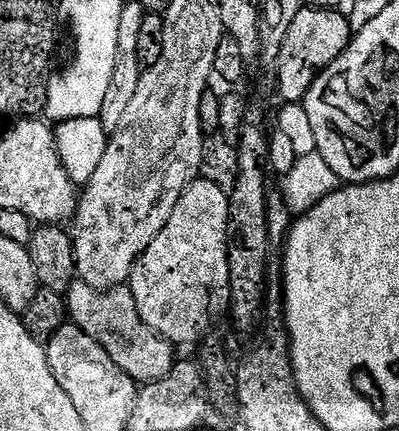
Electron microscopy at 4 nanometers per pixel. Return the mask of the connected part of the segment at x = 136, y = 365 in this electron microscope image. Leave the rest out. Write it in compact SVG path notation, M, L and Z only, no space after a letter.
M73 283L66 296L68 304L68 319L75 326L82 329L137 384L152 383L155 379L166 377L170 373L174 362L173 344L155 335L148 326L140 319L138 309L134 305L134 293L131 286L112 287L108 291L99 291L90 286L89 283Z

